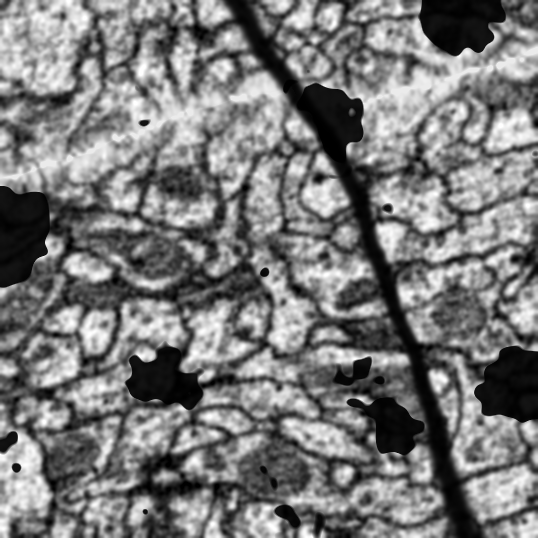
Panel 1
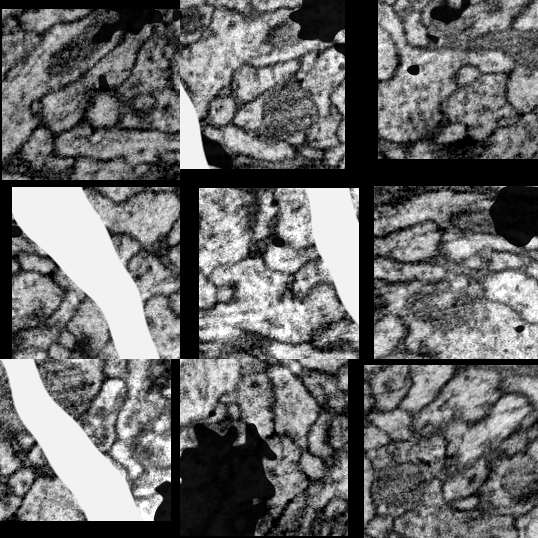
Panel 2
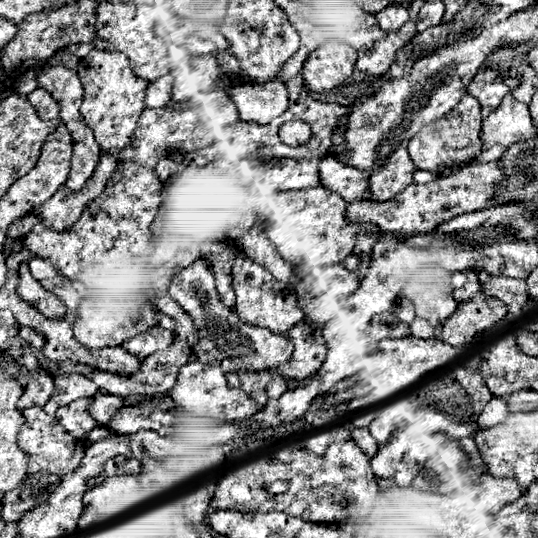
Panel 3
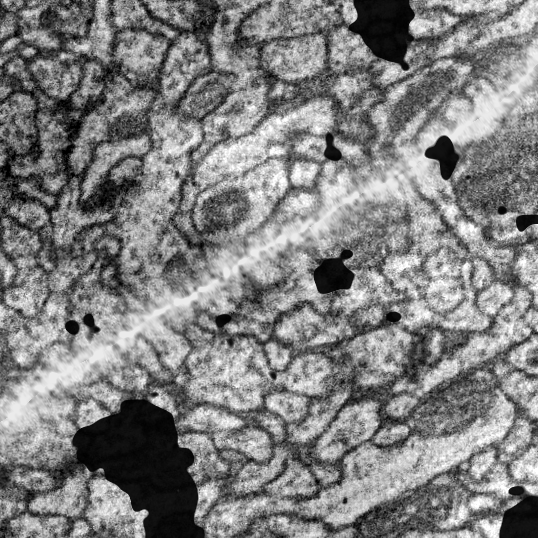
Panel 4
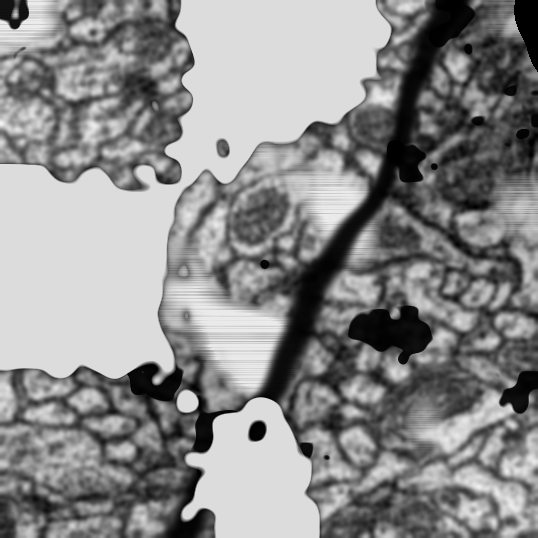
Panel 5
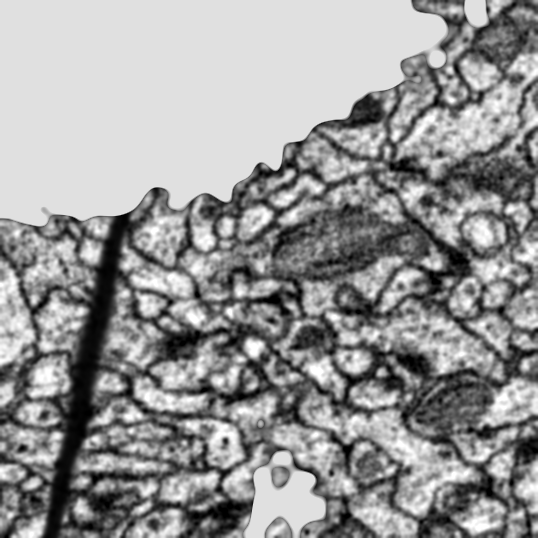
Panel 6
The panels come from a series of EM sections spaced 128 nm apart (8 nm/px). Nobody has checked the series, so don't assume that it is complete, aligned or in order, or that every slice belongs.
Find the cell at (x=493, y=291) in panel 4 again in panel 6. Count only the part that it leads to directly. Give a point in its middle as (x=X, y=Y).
(x=494, y=298)

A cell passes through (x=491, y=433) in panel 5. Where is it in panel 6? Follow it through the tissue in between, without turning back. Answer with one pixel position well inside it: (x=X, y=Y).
(x=500, y=469)

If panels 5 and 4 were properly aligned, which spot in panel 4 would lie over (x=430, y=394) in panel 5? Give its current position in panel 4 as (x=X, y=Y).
(x=463, y=397)

